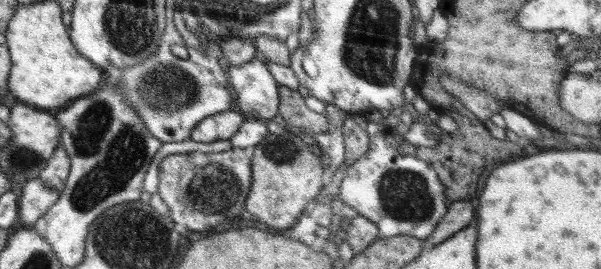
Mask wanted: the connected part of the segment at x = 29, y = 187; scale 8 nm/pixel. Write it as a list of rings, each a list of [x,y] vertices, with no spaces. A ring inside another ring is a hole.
[[[38,175],[27,181],[19,191],[19,222],[29,227],[32,227],[60,198],[59,191],[53,187],[45,187]]]

